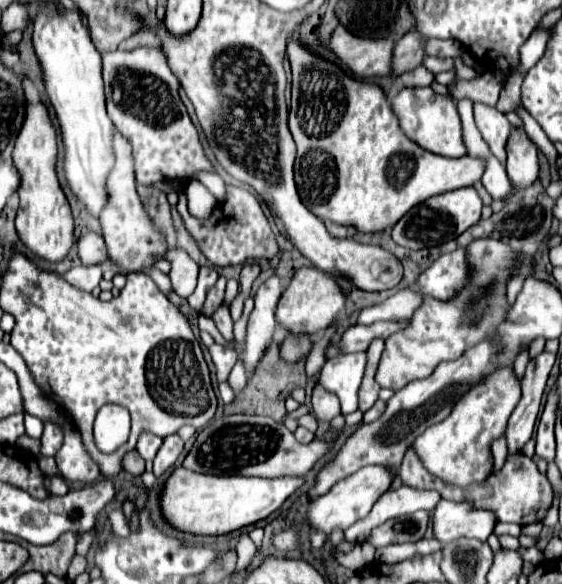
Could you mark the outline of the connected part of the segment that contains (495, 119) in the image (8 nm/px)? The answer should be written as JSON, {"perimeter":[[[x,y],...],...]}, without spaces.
{"perimeter":[[[473,103],[473,111],[475,111],[477,129],[481,131],[485,143],[489,145],[491,153],[503,163],[505,161],[505,143],[509,137],[511,123],[505,119],[505,115],[501,111],[497,111],[495,107],[489,107],[485,103]]]}

